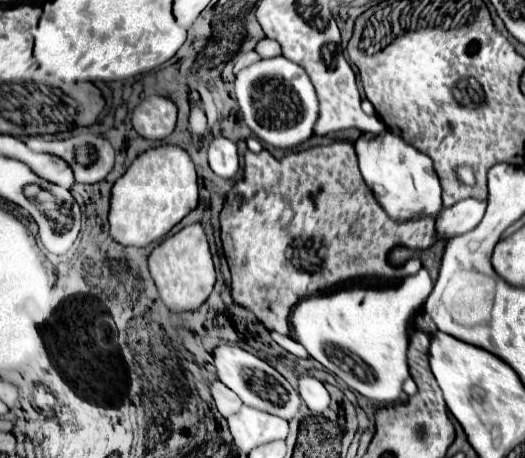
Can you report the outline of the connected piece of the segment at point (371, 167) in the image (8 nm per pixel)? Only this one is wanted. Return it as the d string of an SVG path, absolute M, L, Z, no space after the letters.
M370 133L360 135L360 139L354 143L356 155L360 161L360 171L368 187L374 191L378 203L382 209L394 219L394 221L408 221L414 217L436 217L442 207L442 189L438 183L438 177L432 167L432 159L408 143L404 143L398 135L386 133L372 137Z

